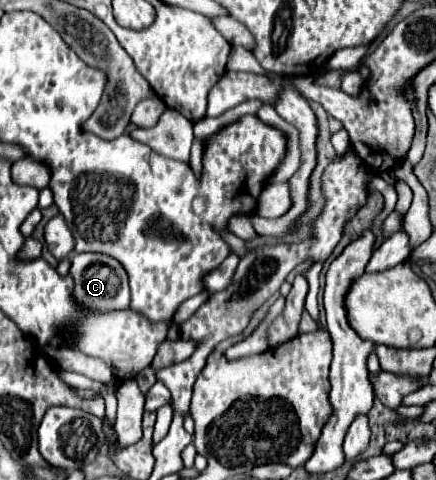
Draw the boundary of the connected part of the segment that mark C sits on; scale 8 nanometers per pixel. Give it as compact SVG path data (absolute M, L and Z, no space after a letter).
M76 253L72 257L70 275L74 279L72 299L90 311L120 311L126 309L130 303L130 289L126 283L126 271L122 271L122 265L116 259L110 259L108 255L94 255L94 253Z

